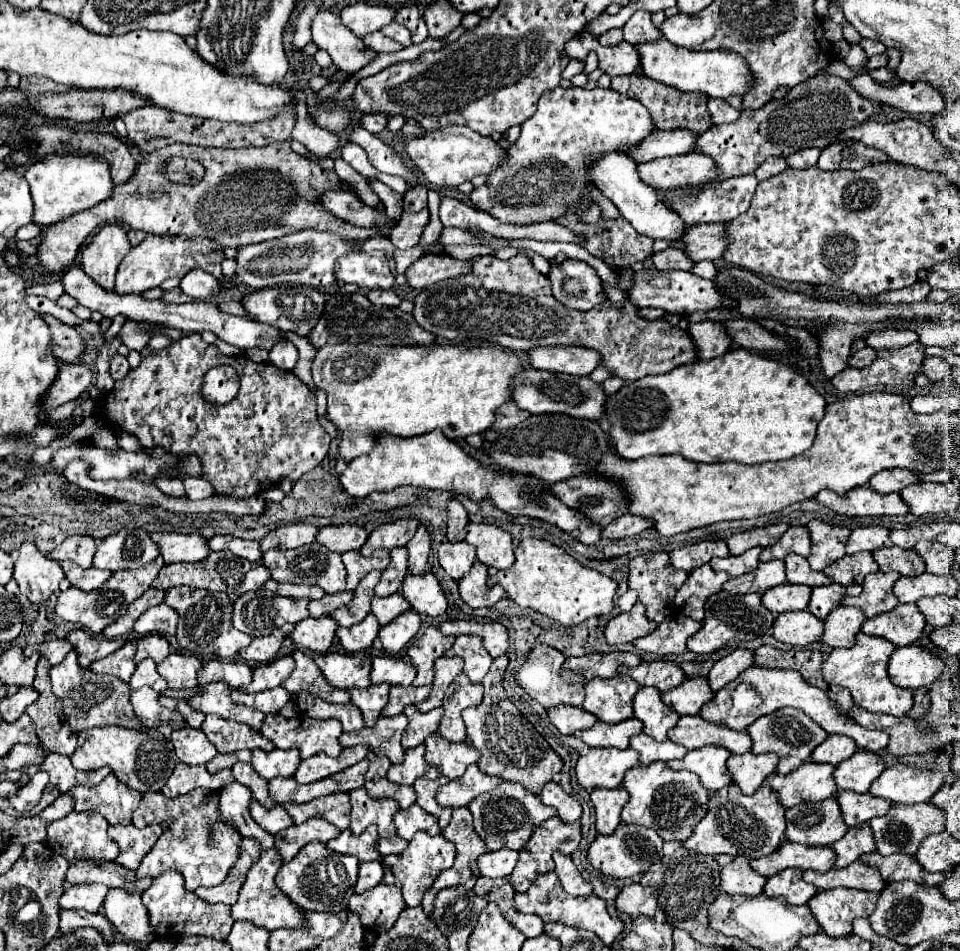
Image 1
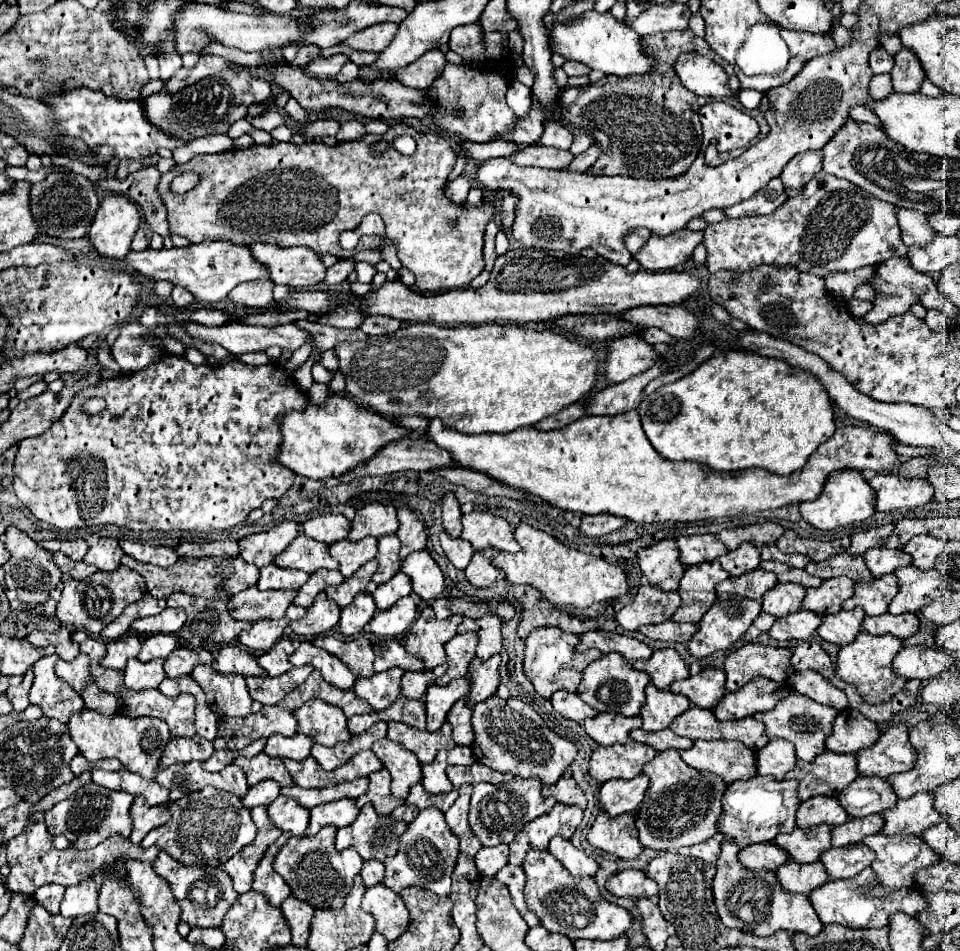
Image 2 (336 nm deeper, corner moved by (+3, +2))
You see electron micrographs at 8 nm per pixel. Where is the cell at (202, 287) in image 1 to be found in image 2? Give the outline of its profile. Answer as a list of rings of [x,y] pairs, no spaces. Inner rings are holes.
[[[272,280],[244,282],[244,284],[238,284],[228,294],[228,298],[234,304],[246,306],[246,308],[260,308],[260,310],[264,310],[264,308],[268,308],[274,302],[274,298],[272,298],[272,286],[274,286]]]

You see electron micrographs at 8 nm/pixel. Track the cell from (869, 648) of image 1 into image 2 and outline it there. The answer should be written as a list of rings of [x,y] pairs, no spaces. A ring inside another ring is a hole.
[[[860,632],[856,636],[856,640],[844,648],[840,648],[838,658],[836,658],[836,674],[858,688],[858,694],[864,698],[864,702],[868,704],[880,704],[890,700],[894,694],[898,694],[906,680],[896,676],[892,672],[892,660],[894,656],[902,650],[902,640],[884,634],[884,636],[872,636],[868,632]]]

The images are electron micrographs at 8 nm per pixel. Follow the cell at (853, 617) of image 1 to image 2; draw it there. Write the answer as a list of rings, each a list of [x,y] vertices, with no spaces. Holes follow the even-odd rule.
[[[860,608],[854,610],[840,610],[838,614],[824,616],[822,624],[818,628],[818,634],[832,644],[846,646],[854,642],[854,638],[860,634],[860,624],[864,620],[864,612]]]

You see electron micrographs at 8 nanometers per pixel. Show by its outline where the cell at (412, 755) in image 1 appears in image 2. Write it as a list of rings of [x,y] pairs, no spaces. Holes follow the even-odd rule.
[[[390,722],[386,738],[390,738],[390,740],[398,742],[402,748],[414,752],[418,756],[420,764],[430,764],[434,760],[436,752],[454,748],[450,732],[452,732],[450,724],[444,724],[438,732],[430,734],[426,730],[420,732],[416,728],[408,728],[406,724],[400,724],[400,722]]]

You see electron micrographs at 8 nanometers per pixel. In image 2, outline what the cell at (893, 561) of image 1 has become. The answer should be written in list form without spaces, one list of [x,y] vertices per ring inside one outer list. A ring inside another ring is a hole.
[[[872,548],[864,554],[868,570],[874,578],[880,578],[884,574],[894,572],[896,568],[910,566],[912,556],[908,556],[904,550],[888,550],[888,548]]]

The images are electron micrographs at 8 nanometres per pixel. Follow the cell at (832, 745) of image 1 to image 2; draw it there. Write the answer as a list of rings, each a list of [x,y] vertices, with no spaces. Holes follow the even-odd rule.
[[[844,710],[836,716],[832,734],[826,738],[826,750],[836,754],[856,754],[878,740],[878,726],[858,710]]]

